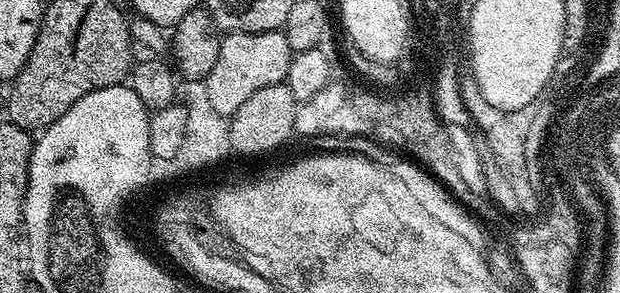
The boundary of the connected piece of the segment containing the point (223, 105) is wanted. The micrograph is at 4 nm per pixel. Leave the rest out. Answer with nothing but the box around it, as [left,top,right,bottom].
[203,30,295,115]

